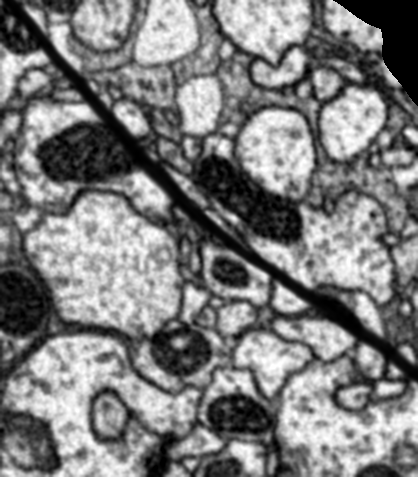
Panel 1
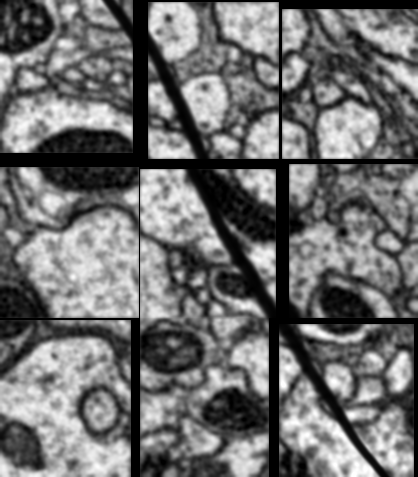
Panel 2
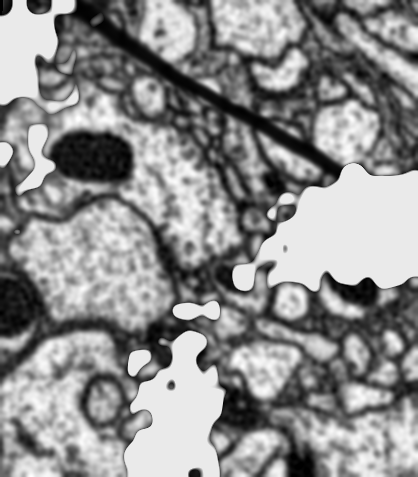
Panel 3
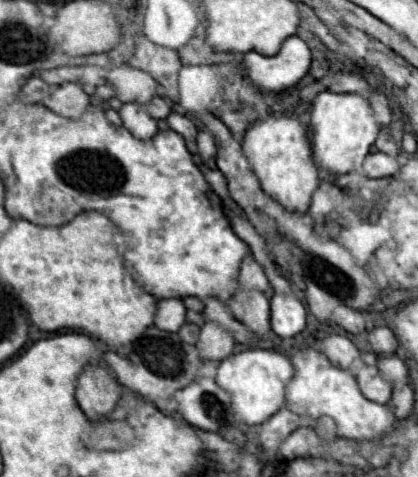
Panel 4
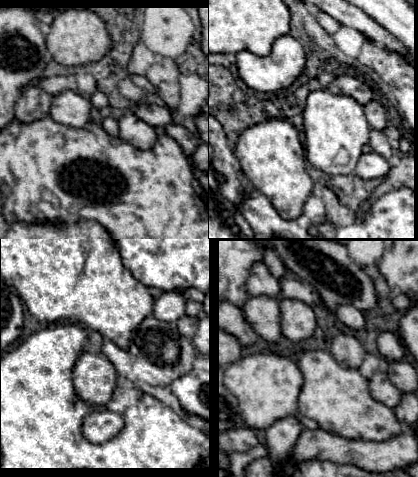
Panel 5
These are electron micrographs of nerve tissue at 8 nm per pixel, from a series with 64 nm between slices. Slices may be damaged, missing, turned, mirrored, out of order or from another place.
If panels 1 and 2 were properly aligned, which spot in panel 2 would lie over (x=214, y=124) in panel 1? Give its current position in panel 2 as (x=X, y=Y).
(x=221, y=122)

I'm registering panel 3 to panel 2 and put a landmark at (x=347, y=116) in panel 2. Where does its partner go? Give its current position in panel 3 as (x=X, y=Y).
(x=348, y=113)

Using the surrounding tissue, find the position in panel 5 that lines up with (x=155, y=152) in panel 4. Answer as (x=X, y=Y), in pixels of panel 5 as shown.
(x=154, y=159)

